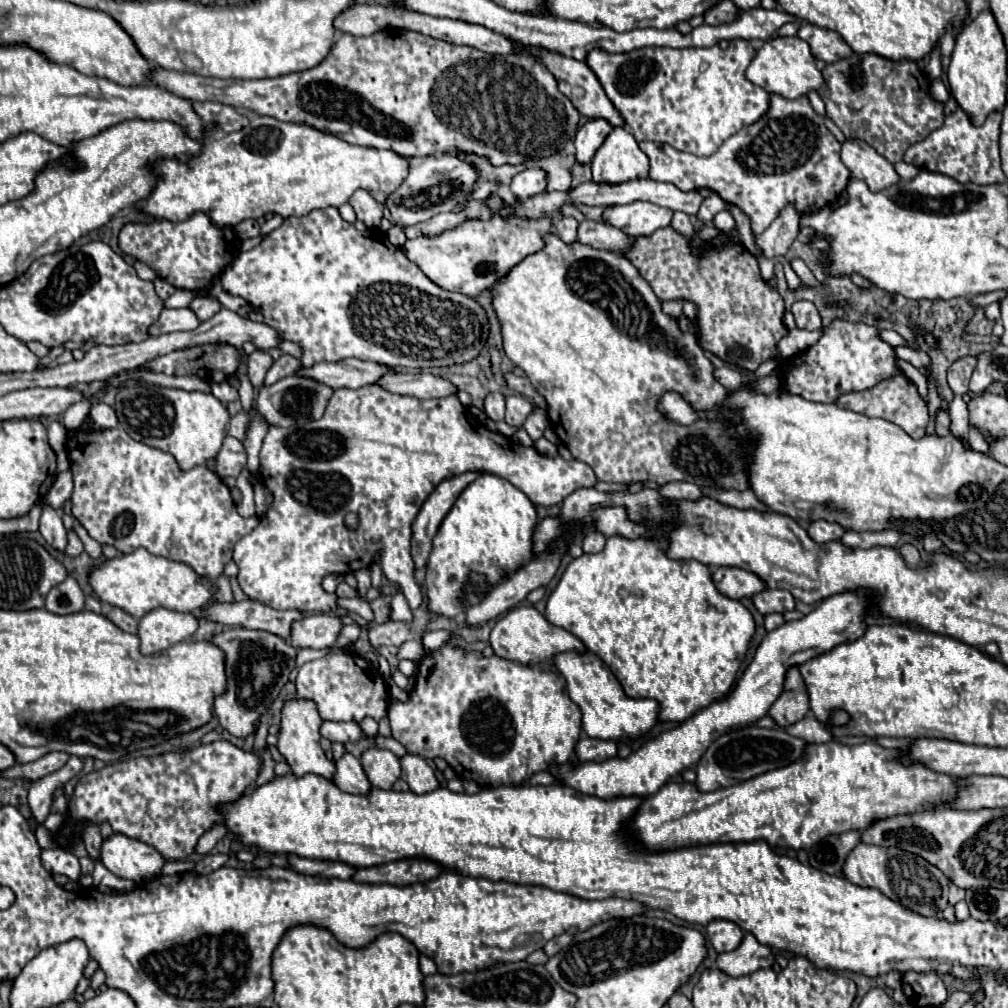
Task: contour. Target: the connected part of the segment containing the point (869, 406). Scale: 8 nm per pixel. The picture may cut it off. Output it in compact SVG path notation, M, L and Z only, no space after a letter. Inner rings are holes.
M900 373L896 377L884 379L880 383L876 383L872 389L864 389L860 393L846 393L840 395L836 399L836 405L842 409L852 409L854 413L864 413L866 417L880 417L886 419L894 425L898 425L900 429L904 429L912 439L920 439L926 435L926 425L928 425L928 405L926 401L920 397L916 383Z

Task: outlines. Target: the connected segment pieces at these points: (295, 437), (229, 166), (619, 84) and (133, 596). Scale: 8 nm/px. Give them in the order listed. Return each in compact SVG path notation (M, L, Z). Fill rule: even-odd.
M366 385L364 389L336 389L320 421L288 429L270 427L264 437L258 479L270 489L274 501L258 527L234 547L234 563L240 569L238 583L242 591L250 599L274 609L298 609L302 613L336 611L336 595L328 595L322 589L322 579L330 573L354 573L368 567L372 557L380 553L384 577L398 583L408 605L418 609L424 595L414 579L414 561L410 555L412 521L416 519L420 505L440 481L464 471L482 471L504 477L534 505L546 507L564 501L564 497L578 487L594 487L596 483L594 471L582 461L546 457L534 447L524 447L514 439L486 429L468 413L456 395L420 401L416 397L388 393L378 385ZM350 511L356 511L360 517L356 533L348 531L342 521Z
M250 113L248 117L250 123L244 129L228 133L222 139L210 139L208 143L204 143L202 155L188 163L180 163L176 159L158 161L158 165L154 167L158 185L146 199L144 211L152 217L168 221L184 221L192 213L204 211L218 227L234 227L244 219L258 219L266 213L300 217L308 215L314 209L326 209L330 205L340 207L350 199L356 189L366 189L384 207L388 193L394 193L408 175L410 159L404 155L352 145L344 139L334 137L332 133L318 131L306 123L284 123L274 117L262 117L256 113Z
M734 39L728 51L718 45L702 49L652 47L618 55L594 49L586 63L638 141L662 141L678 151L708 157L722 141L768 111L768 93L744 77L752 57L754 47L744 39Z
M136 549L132 553L100 561L98 565L90 569L88 583L100 601L120 607L122 611L130 613L136 619L140 619L142 615L146 615L148 611L156 607L182 611L182 613L194 613L200 607L208 605L214 593L210 583L198 577L188 565L176 563L164 557L156 557L148 553L146 549Z

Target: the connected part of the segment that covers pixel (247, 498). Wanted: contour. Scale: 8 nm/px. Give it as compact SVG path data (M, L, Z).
M244 469L242 473L240 473L240 477L236 479L238 483L238 489L242 491L242 503L238 505L238 513L242 515L242 517L252 517L254 515L254 497L252 497L252 485L248 483L248 471Z

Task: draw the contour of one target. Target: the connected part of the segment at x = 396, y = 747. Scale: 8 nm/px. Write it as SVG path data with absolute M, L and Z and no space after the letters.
M376 735L376 737L374 737L374 741L376 741L376 747L378 747L378 749L388 749L388 751L392 751L392 753L394 753L394 755L398 755L398 757L402 757L402 755L406 753L406 749L404 749L396 739L392 739L392 737Z

